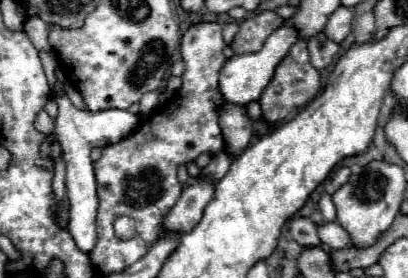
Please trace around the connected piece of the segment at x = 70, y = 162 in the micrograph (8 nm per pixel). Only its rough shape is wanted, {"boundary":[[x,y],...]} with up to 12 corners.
{"boundary":[[59,104],[69,234],[95,246],[97,192],[91,148],[129,136],[141,116]]}

